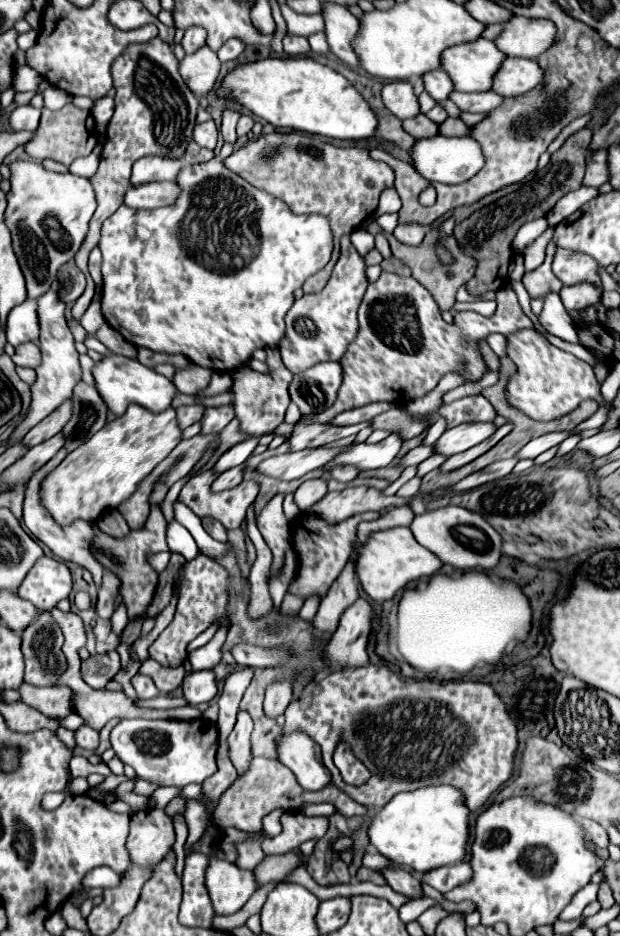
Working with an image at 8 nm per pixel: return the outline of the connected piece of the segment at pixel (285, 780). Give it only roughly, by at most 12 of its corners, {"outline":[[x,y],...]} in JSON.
{"outline":[[254,757],[220,795],[214,823],[260,831],[274,809],[332,803],[344,817],[366,807],[336,785],[304,793],[278,761]]}

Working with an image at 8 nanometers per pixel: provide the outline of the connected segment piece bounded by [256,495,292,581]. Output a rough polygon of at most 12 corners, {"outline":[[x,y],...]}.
{"outline":[[276,495],[256,519],[274,555],[268,581],[284,569],[292,531],[284,495]]}

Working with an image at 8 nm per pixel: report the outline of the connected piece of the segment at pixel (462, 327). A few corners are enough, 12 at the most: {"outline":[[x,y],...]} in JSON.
{"outline":[[382,271],[340,359],[338,399],[298,423],[478,381],[476,343],[533,327],[510,285],[492,317],[444,323],[414,277]]}

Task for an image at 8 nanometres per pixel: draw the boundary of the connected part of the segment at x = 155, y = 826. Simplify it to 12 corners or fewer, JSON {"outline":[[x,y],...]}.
{"outline":[[164,809],[130,817],[130,863],[152,867],[172,845]]}

